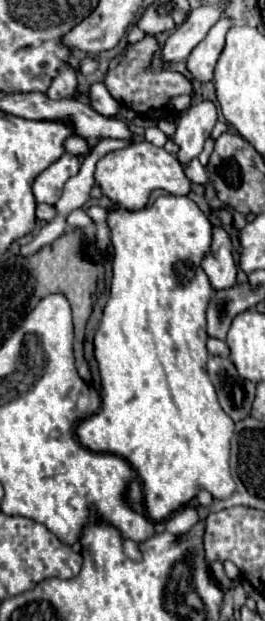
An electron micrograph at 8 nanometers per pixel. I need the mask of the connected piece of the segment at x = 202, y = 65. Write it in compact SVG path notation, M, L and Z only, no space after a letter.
M224 16L220 18L208 32L208 36L192 50L192 54L186 60L188 70L192 76L200 82L210 82L214 78L214 64L218 62L218 56L222 54L224 48L224 38L226 32L232 28L234 20Z

